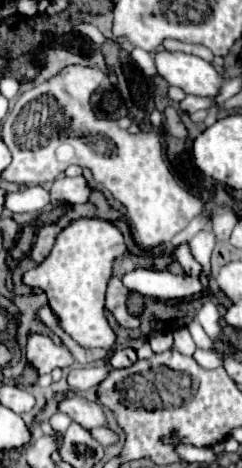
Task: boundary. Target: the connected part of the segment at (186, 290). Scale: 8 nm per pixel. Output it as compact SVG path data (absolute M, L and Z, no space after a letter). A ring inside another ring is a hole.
M136 268L122 278L124 286L148 298L186 298L204 292L204 286L194 276L174 276L168 270Z

